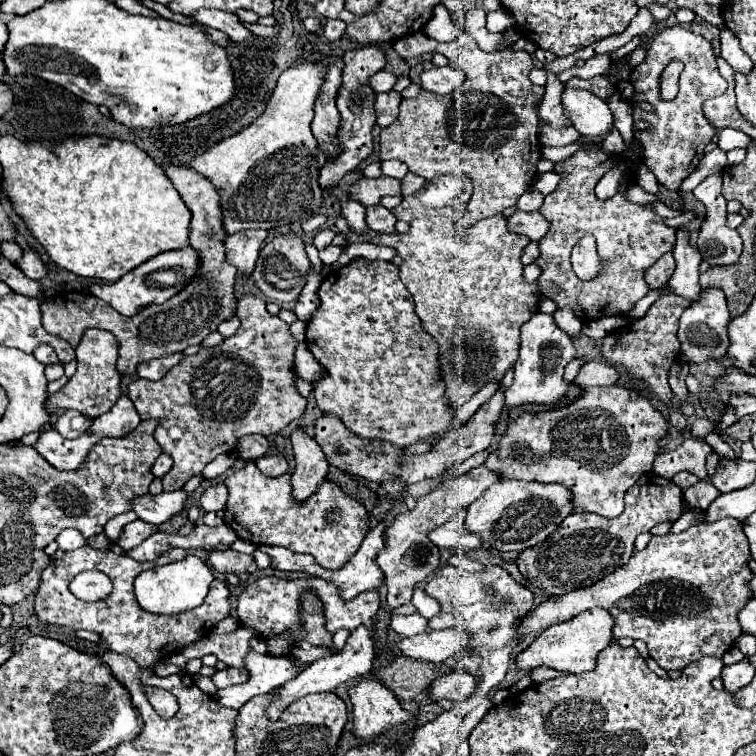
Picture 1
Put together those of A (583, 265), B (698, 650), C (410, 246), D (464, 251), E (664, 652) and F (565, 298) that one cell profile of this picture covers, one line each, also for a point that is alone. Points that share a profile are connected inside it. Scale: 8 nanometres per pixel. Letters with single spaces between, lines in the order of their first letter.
A
B E
C D
F

